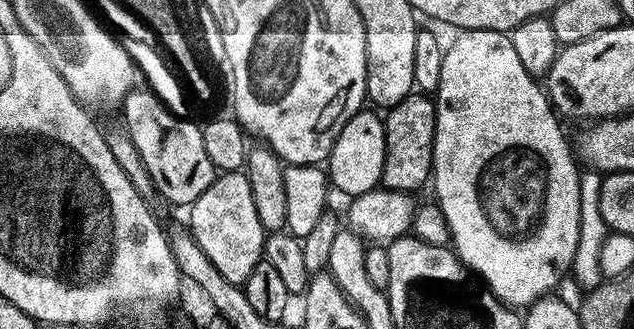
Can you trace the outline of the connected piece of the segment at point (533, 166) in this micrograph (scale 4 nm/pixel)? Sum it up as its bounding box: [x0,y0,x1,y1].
[432,29,580,307]

